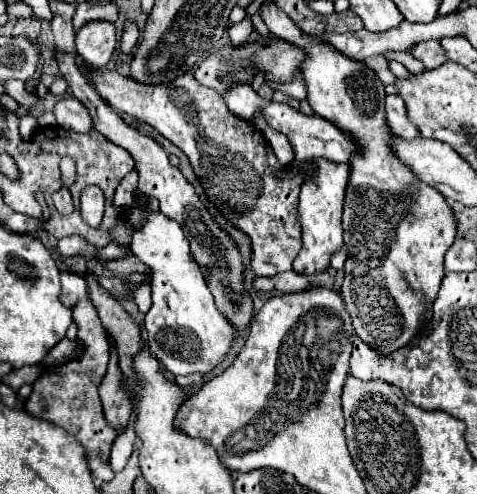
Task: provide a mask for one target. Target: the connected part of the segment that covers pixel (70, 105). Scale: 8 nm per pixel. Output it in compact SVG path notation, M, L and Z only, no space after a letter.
M73 95L63 97L55 105L55 117L57 117L57 125L67 129L67 131L89 133L93 129L93 121L91 121L89 109L79 99L75 99Z

